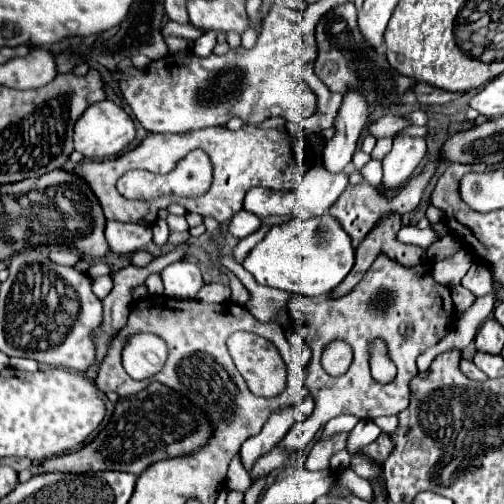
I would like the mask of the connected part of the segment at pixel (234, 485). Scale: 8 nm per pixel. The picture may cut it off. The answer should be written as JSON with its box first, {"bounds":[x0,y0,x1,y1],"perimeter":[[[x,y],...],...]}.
{"bounds":[229,456,253,492],"perimeter":[[[235,456],[235,460],[229,464],[229,488],[239,490],[239,492],[247,492],[251,488],[251,484],[253,484],[253,480],[249,478],[249,474],[243,472],[241,462]]]}

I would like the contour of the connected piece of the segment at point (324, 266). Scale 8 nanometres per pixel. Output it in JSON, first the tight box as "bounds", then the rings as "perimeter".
{"bounds":[243,214,355,298],"perimeter":[[[321,214],[307,220],[293,218],[285,224],[275,224],[247,254],[243,268],[253,274],[257,284],[313,298],[329,294],[349,274],[353,262],[355,252],[347,232],[341,228],[335,216]]]}

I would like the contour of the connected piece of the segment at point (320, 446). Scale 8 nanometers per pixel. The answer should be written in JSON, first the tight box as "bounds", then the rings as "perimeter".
{"bounds":[303,434,347,470],"perimeter":[[[341,434],[341,436],[335,436],[333,440],[325,440],[325,442],[315,442],[315,446],[311,448],[309,456],[305,458],[303,466],[307,470],[325,470],[329,468],[329,460],[335,452],[343,450],[345,448],[345,440],[347,440],[347,434]]]}

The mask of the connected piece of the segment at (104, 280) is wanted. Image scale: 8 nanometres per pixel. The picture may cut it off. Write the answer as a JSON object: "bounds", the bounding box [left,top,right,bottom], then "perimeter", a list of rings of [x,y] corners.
{"bounds":[93,276,113,300],"perimeter":[[[101,276],[101,278],[95,278],[93,280],[93,292],[103,300],[113,288],[113,282],[111,282],[111,276]]]}

